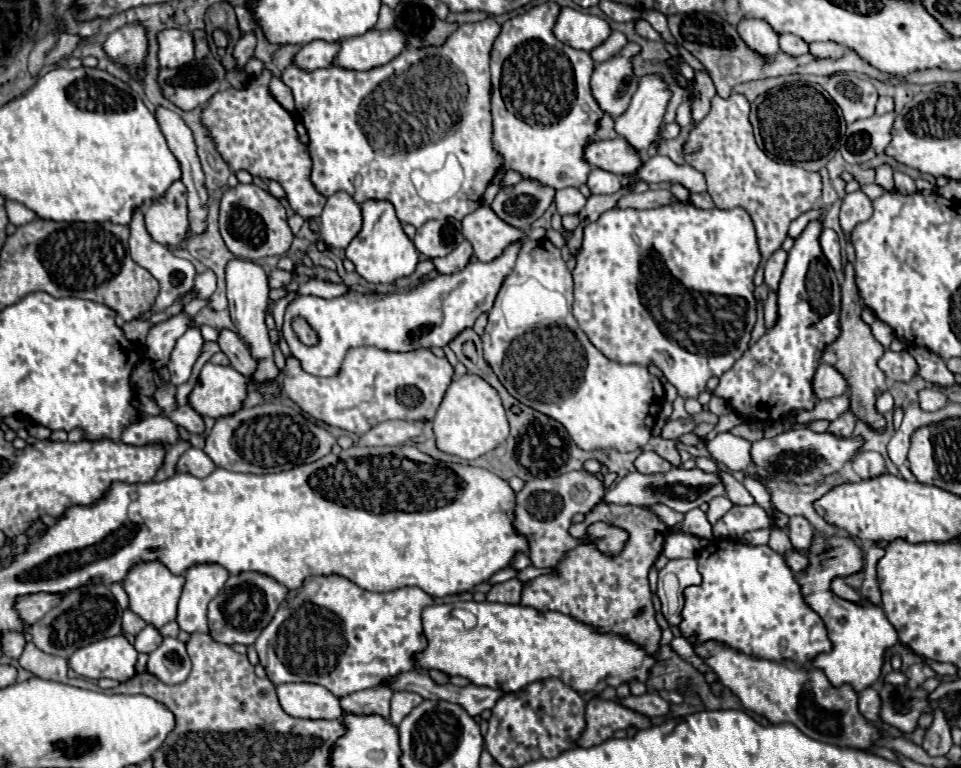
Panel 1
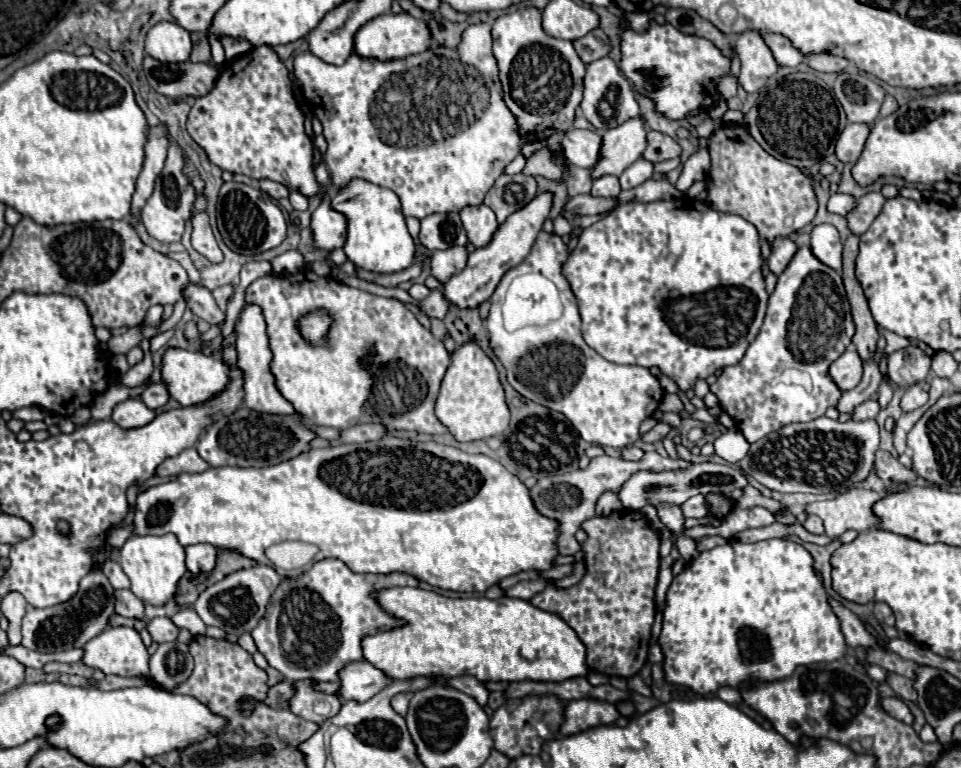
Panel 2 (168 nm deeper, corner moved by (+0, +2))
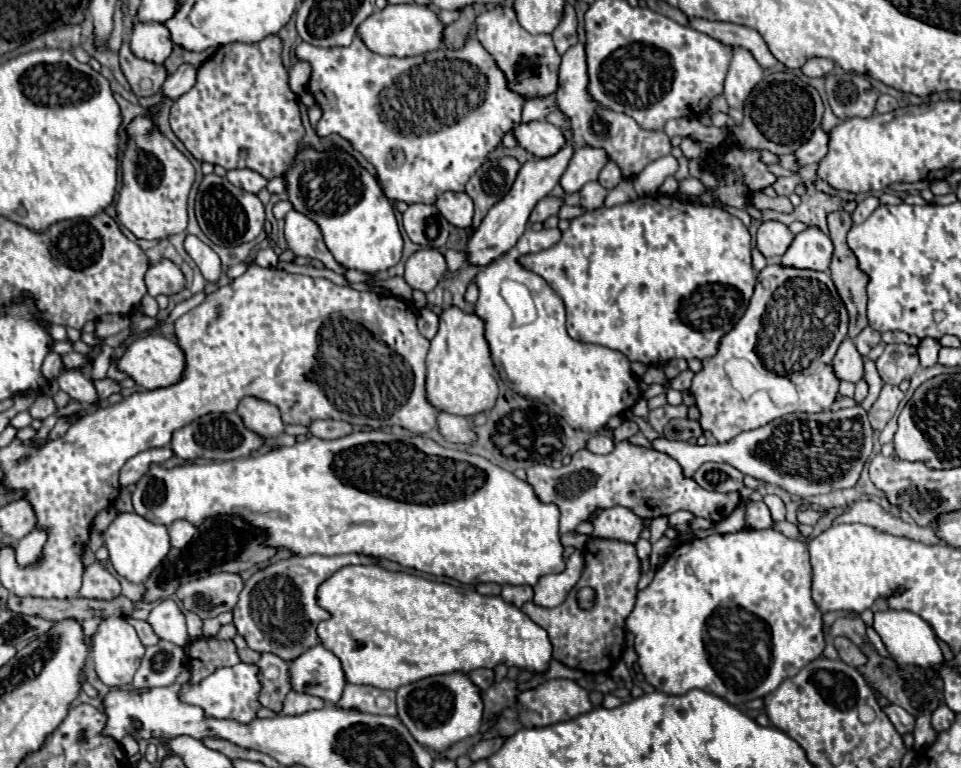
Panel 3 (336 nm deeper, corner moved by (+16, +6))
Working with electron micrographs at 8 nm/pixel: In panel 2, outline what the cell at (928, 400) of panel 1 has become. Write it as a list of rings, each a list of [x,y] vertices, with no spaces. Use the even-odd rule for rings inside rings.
[[[912,385],[904,393],[900,407],[902,407],[902,411],[914,411],[914,409],[926,405],[926,401],[928,401],[928,393],[920,385]]]

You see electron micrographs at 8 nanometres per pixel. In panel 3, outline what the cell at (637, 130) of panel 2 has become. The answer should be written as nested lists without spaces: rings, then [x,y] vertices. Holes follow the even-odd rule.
[[[580,147],[574,151],[574,157],[570,159],[568,169],[564,171],[560,185],[566,195],[578,193],[584,183],[596,181],[600,169],[608,161],[604,149],[594,149],[594,147]]]

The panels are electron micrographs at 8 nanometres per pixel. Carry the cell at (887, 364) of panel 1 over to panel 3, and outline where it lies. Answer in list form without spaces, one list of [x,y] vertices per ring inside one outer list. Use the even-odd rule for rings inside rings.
[[[904,343],[886,345],[884,353],[876,361],[876,369],[880,373],[882,383],[890,383],[890,385],[900,385],[900,381],[910,379],[916,373],[918,365],[920,361],[916,347]]]

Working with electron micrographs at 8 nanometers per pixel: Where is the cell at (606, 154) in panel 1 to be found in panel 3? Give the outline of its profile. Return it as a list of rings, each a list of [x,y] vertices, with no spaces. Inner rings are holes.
[[[548,121],[518,123],[514,127],[514,137],[522,149],[536,157],[550,157],[564,145],[564,135],[558,127]]]

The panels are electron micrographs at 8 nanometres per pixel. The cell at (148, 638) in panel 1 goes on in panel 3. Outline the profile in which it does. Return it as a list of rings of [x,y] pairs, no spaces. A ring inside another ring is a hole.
[[[164,599],[160,601],[148,615],[148,623],[156,631],[156,635],[164,641],[170,641],[174,645],[184,645],[188,643],[188,633],[186,633],[186,617],[176,605],[174,599]]]

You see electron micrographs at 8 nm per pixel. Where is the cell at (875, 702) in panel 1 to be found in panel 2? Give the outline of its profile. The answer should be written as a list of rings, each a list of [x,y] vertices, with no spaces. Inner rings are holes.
[[[884,697],[884,699],[880,701],[880,705],[882,705],[882,709],[884,709],[888,715],[892,715],[892,717],[896,717],[896,719],[908,723],[908,725],[912,723],[912,713],[910,713],[908,705],[906,705],[902,699],[898,699],[898,697]]]

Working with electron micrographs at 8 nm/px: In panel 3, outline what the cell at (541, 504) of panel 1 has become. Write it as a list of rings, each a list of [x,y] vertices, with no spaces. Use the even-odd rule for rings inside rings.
[[[620,441],[614,445],[614,451],[608,455],[596,455],[590,453],[586,449],[580,449],[572,455],[572,461],[568,467],[548,467],[548,465],[536,465],[536,467],[528,467],[528,481],[534,485],[536,495],[544,501],[544,503],[558,503],[560,507],[560,533],[570,533],[574,531],[582,521],[592,521],[592,515],[596,511],[604,511],[610,509],[614,505],[626,507],[630,509],[634,515],[642,517],[642,519],[654,519],[660,515],[672,515],[678,509],[690,511],[696,517],[704,517],[712,523],[718,523],[722,519],[726,519],[740,503],[740,493],[716,493],[716,491],[706,491],[702,489],[692,477],[684,477],[682,475],[682,467],[668,455],[658,453],[654,449],[646,449],[646,447],[638,447],[632,445],[630,441]]]

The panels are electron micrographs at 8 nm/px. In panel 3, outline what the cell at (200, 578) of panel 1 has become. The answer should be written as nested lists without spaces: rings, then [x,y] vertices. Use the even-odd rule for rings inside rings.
[[[178,519],[176,523],[172,523],[172,527],[168,527],[168,531],[170,531],[170,543],[172,543],[172,547],[182,549],[194,537],[196,527],[192,527],[192,523],[188,523],[184,519]]]

